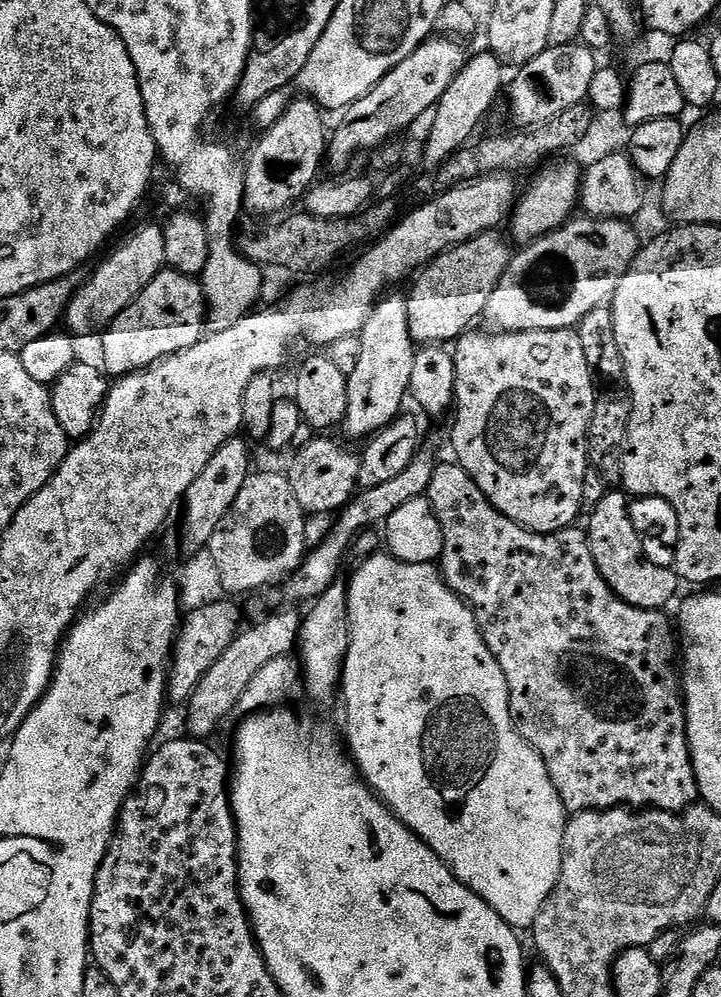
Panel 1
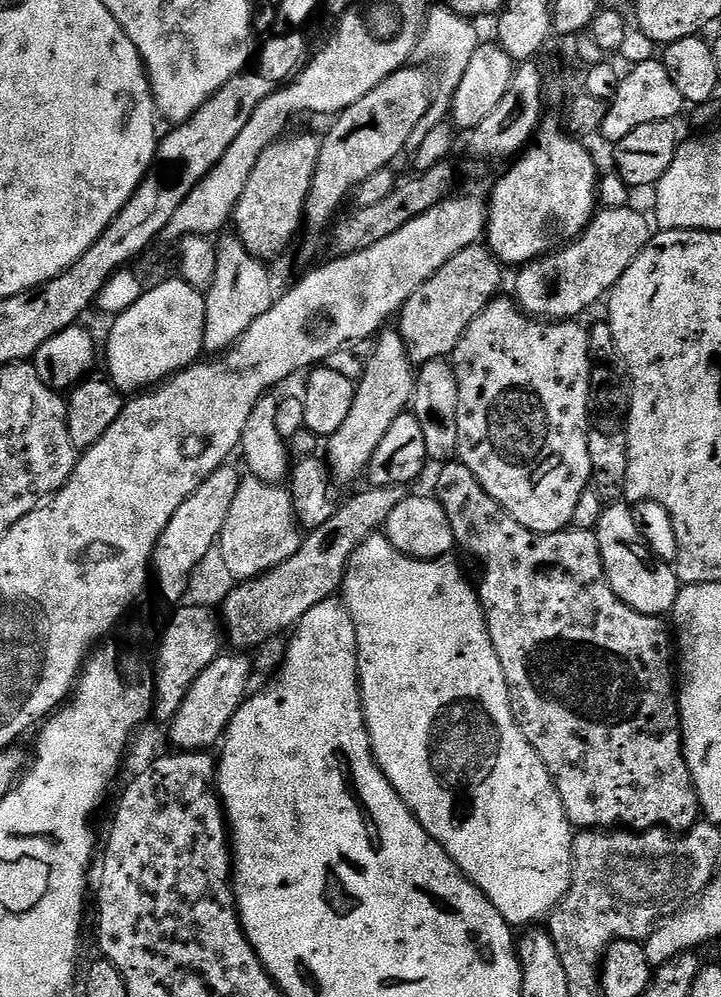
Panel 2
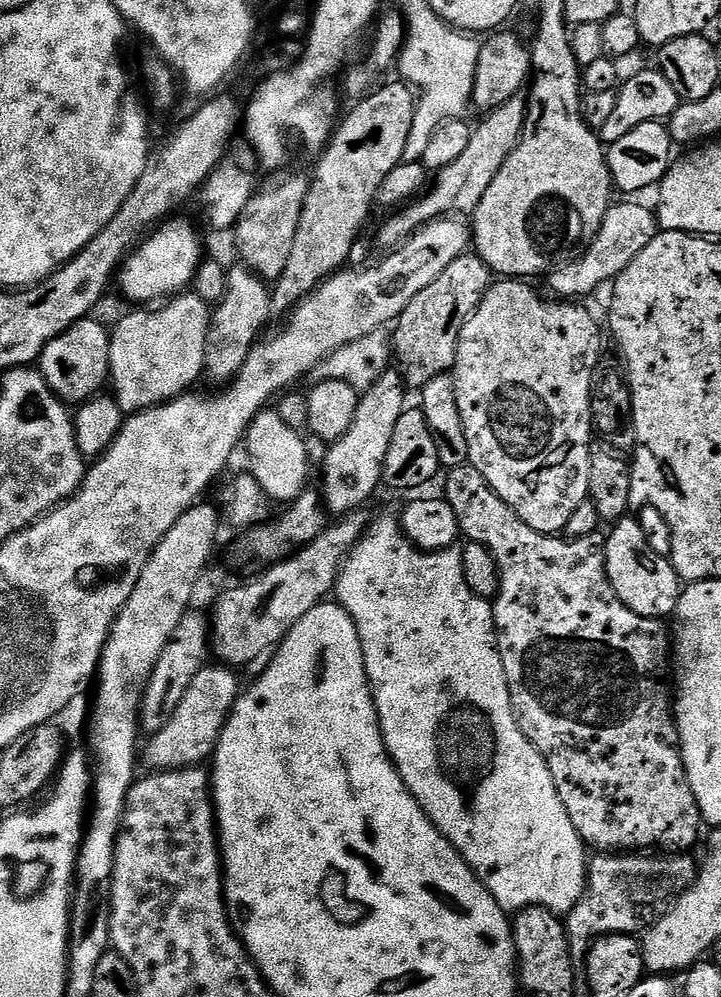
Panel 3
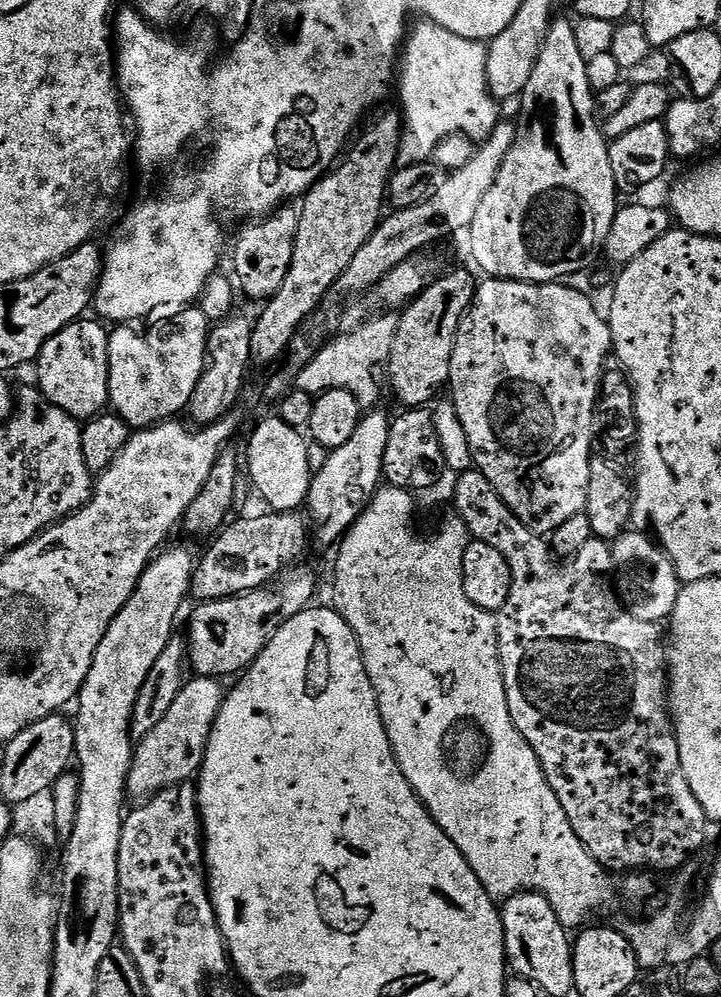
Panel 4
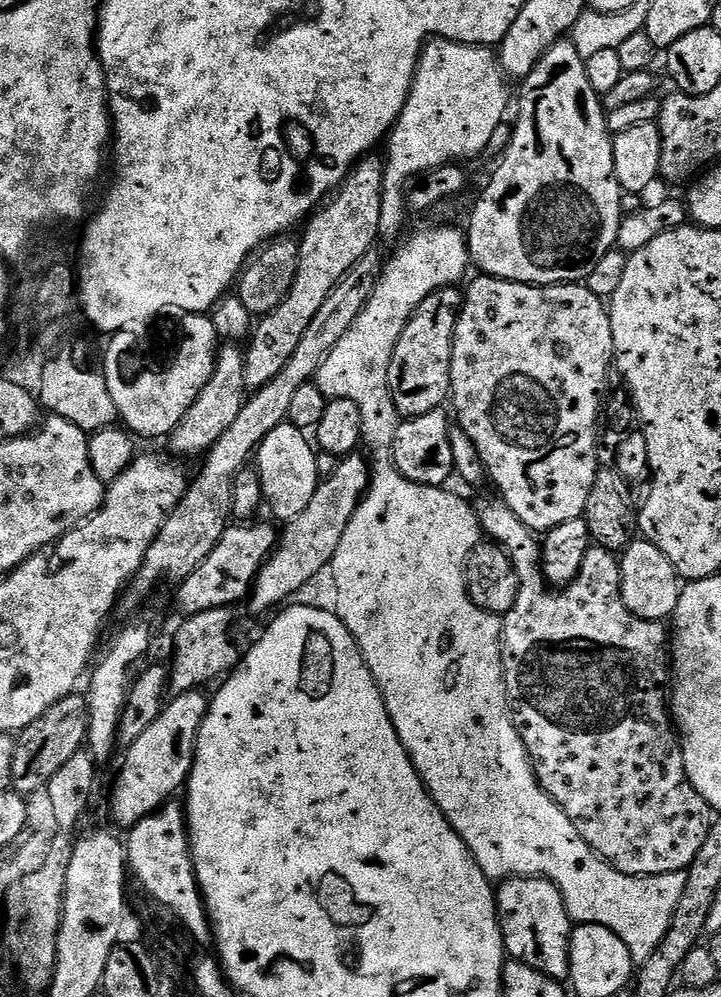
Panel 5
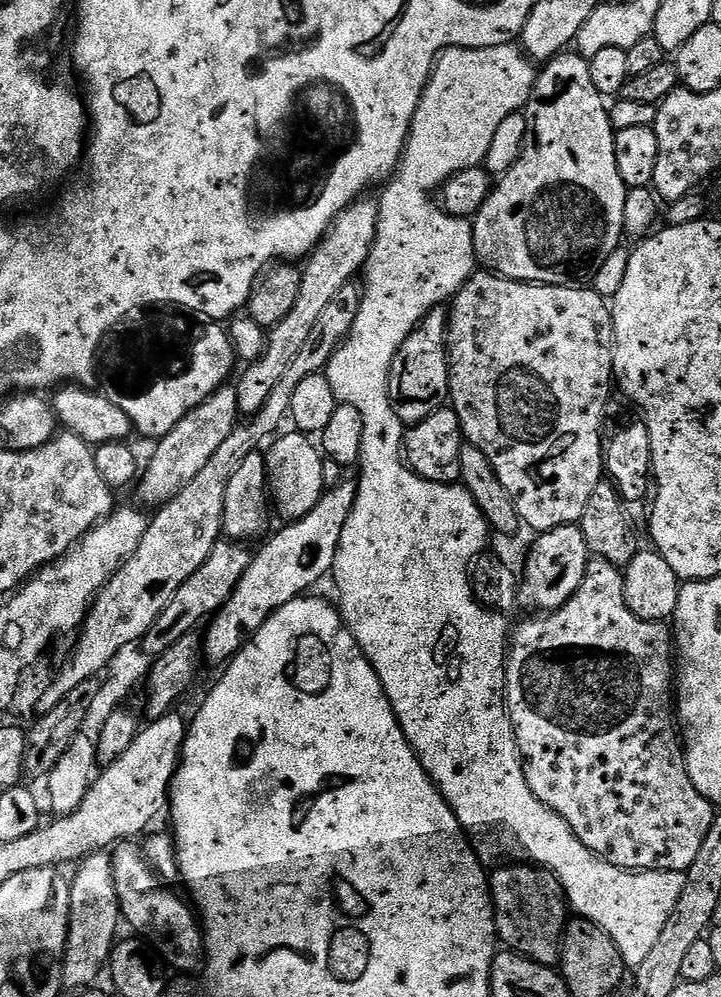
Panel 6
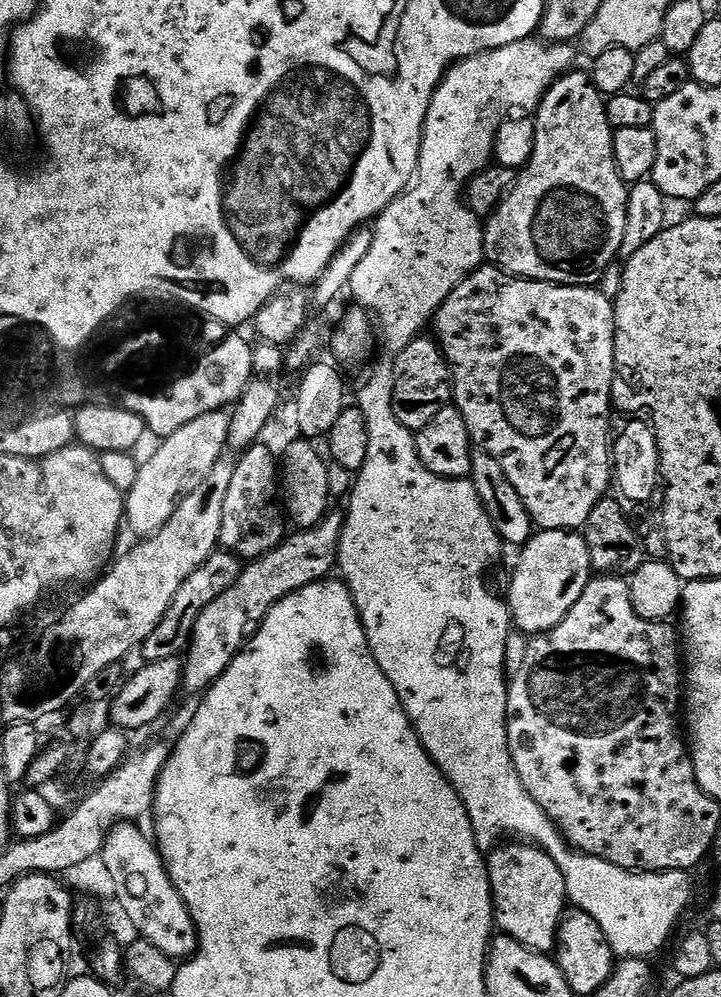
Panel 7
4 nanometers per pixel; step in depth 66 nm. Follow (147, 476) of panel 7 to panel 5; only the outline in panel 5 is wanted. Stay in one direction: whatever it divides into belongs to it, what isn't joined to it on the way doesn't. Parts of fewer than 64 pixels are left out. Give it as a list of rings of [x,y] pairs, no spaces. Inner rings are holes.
[[[228,342],[217,351],[216,369],[210,382],[206,382],[206,386],[202,386],[202,394],[198,394],[198,398],[194,398],[194,406],[190,406],[190,410],[186,410],[186,418],[182,418],[182,422],[178,422],[178,426],[172,431],[170,443],[180,452],[200,452],[199,454],[202,454],[212,449],[214,442],[218,442],[218,438],[222,438],[222,434],[226,434],[226,430],[230,430],[234,418],[238,418],[245,399],[244,348]]]

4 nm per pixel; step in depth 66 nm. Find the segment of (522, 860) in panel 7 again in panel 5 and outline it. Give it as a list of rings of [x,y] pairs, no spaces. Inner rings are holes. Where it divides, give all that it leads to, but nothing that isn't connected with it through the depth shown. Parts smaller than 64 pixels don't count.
[[[514,876],[503,881],[495,893],[496,917],[500,920],[505,953],[552,980],[567,981],[574,922],[568,916],[558,886],[541,876]]]

